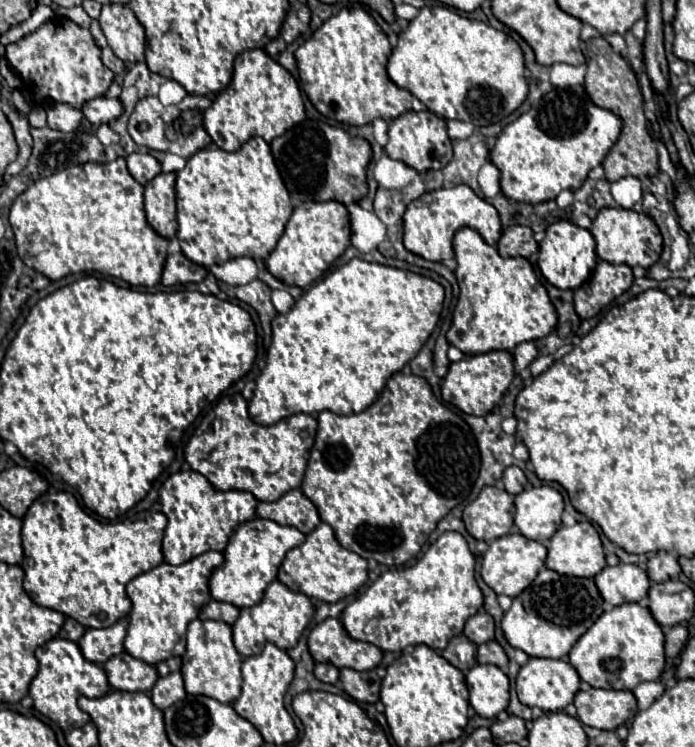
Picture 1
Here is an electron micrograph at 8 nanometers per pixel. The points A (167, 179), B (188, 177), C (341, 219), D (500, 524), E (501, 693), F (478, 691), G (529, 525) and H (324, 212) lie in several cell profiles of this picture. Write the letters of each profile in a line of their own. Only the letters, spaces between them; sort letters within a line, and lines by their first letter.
A
B
C H
D
E F
G

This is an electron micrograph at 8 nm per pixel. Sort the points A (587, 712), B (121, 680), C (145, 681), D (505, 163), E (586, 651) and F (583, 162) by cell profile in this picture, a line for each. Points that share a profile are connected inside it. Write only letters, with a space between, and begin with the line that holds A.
A
B C
D F
E

